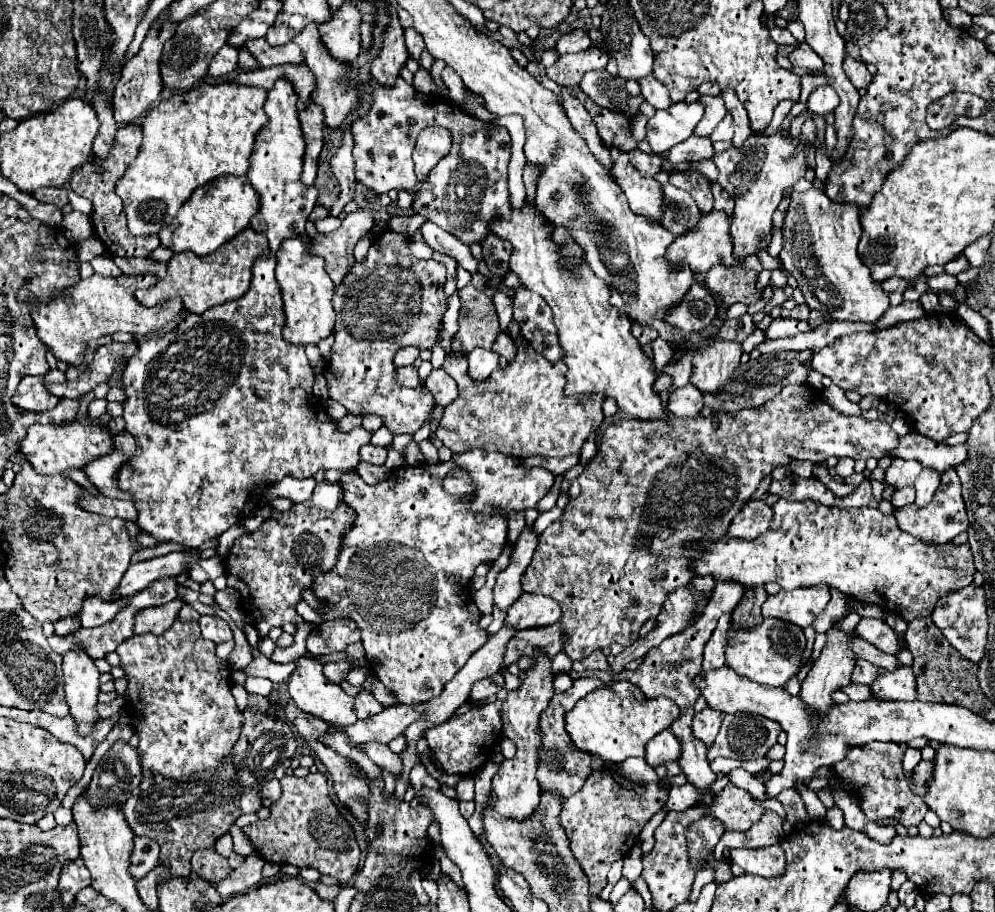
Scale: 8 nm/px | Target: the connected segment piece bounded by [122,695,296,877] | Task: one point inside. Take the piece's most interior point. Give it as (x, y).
(183, 815)

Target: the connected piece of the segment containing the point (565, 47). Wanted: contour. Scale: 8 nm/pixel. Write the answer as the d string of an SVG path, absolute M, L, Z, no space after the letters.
M574 29L574 31L560 37L560 41L556 45L556 51L560 55L564 55L564 53L580 53L580 51L584 51L588 47L590 47L588 33L584 29Z

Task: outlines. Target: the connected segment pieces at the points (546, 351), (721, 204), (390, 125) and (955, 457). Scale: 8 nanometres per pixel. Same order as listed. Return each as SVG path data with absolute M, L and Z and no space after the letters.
M524 287L518 289L512 299L514 319L520 323L524 339L548 361L560 361L564 351L556 341L556 327L552 325L552 311L548 305L544 305L536 293L528 293Z
M711 182L711 191L714 197L714 209L724 209L724 211L732 211L732 196L730 196L717 182Z
M402 77L392 89L380 89L376 81L372 81L374 89L374 105L368 111L366 117L360 117L352 125L352 137L354 137L354 169L356 169L356 181L372 189L374 193L382 195L392 189L396 191L408 191L412 193L412 185L416 185L416 173L412 163L412 151L418 133L430 125L446 127L452 133L452 153L444 157L428 175L428 181L424 183L424 189L420 189L420 197L414 197L412 209L416 213L426 215L432 223L446 229L448 233L456 233L464 245L480 243L488 235L488 221L496 217L508 217L512 205L510 205L510 193L508 193L508 161L510 161L510 135L502 127L494 127L488 123L482 123L470 115L464 115L460 107L456 107L452 101L436 99L436 95L424 95L416 91L412 85L408 85Z
M912 431L912 433L900 437L898 447L890 449L888 455L898 457L898 459L916 459L924 467L944 473L944 469L956 467L958 463L968 459L968 447L966 445L948 447L944 443L936 443L928 437Z

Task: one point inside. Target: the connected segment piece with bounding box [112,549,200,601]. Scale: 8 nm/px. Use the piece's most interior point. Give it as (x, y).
(139, 575)

